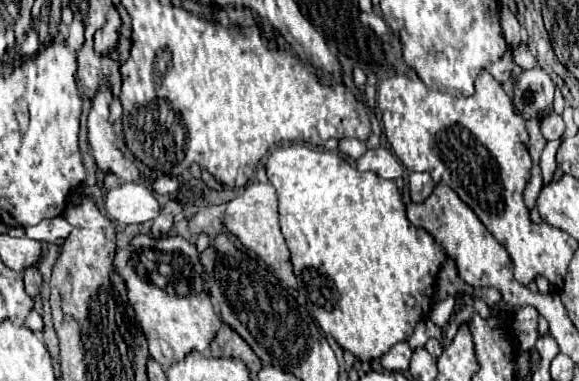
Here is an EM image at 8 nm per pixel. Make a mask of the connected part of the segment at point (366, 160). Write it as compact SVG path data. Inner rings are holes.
M383 146L375 148L375 150L367 150L357 160L357 170L361 170L361 172L375 172L379 178L387 178L387 180L397 180L397 178L403 176L403 166Z

